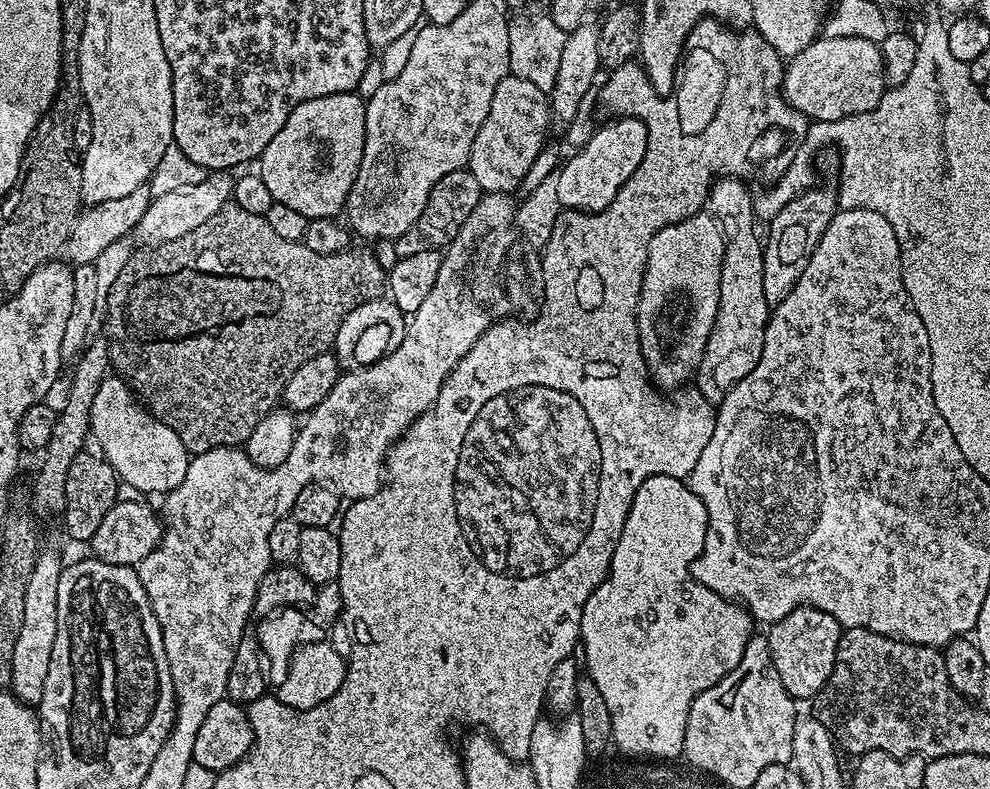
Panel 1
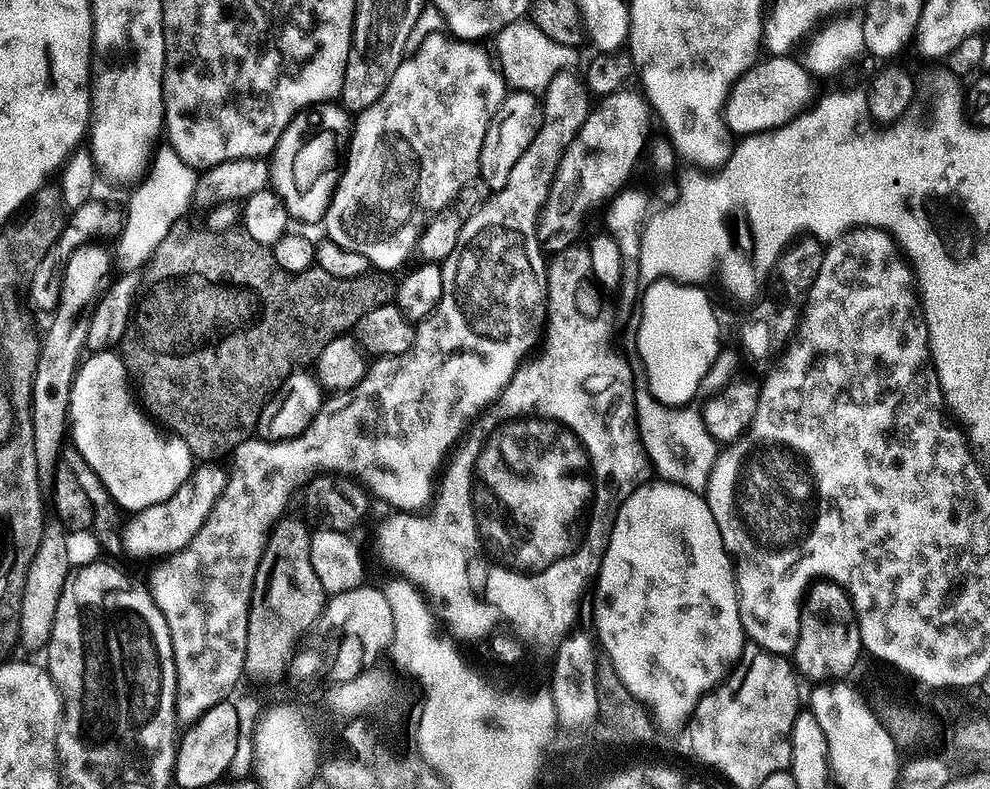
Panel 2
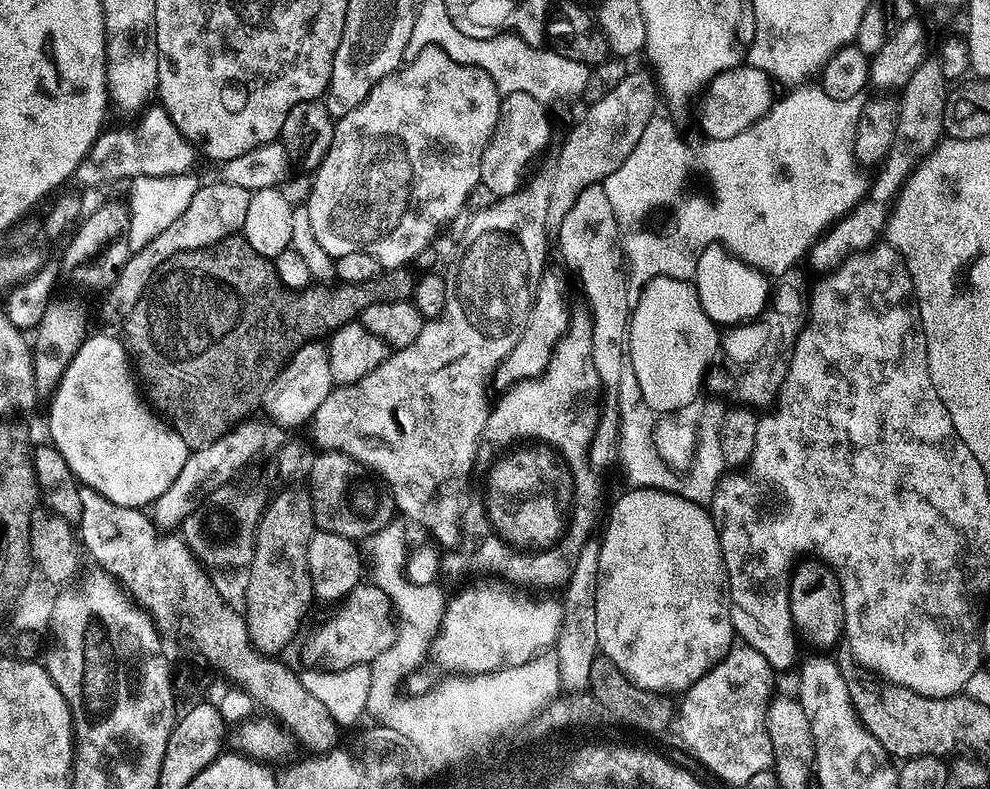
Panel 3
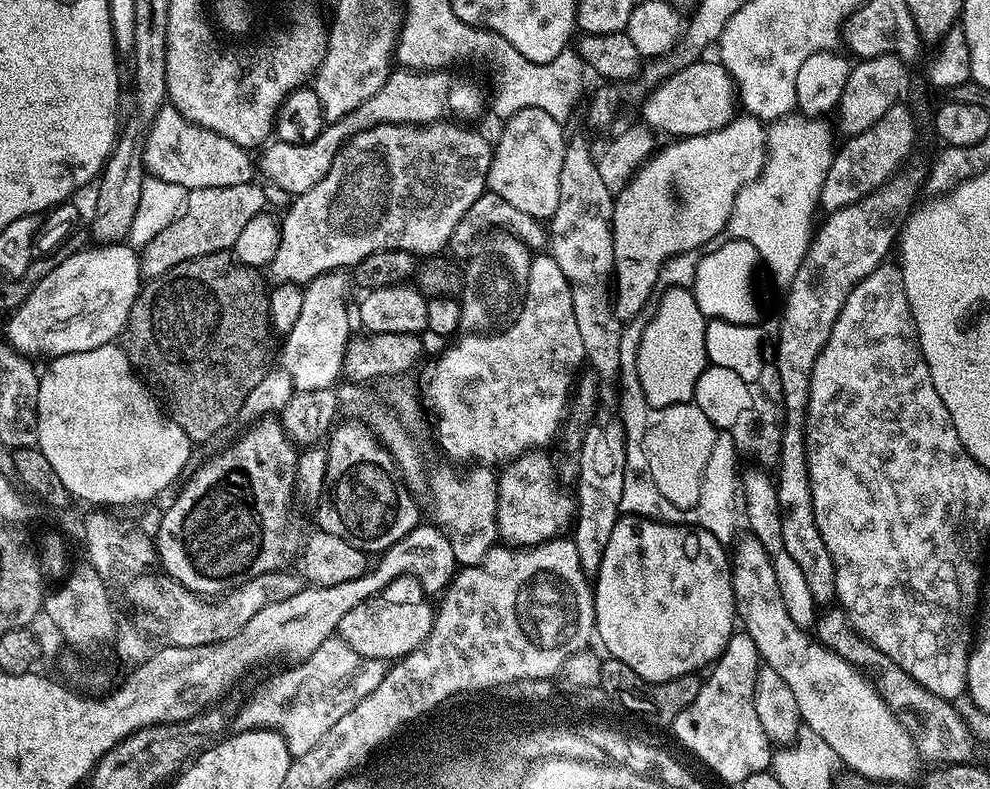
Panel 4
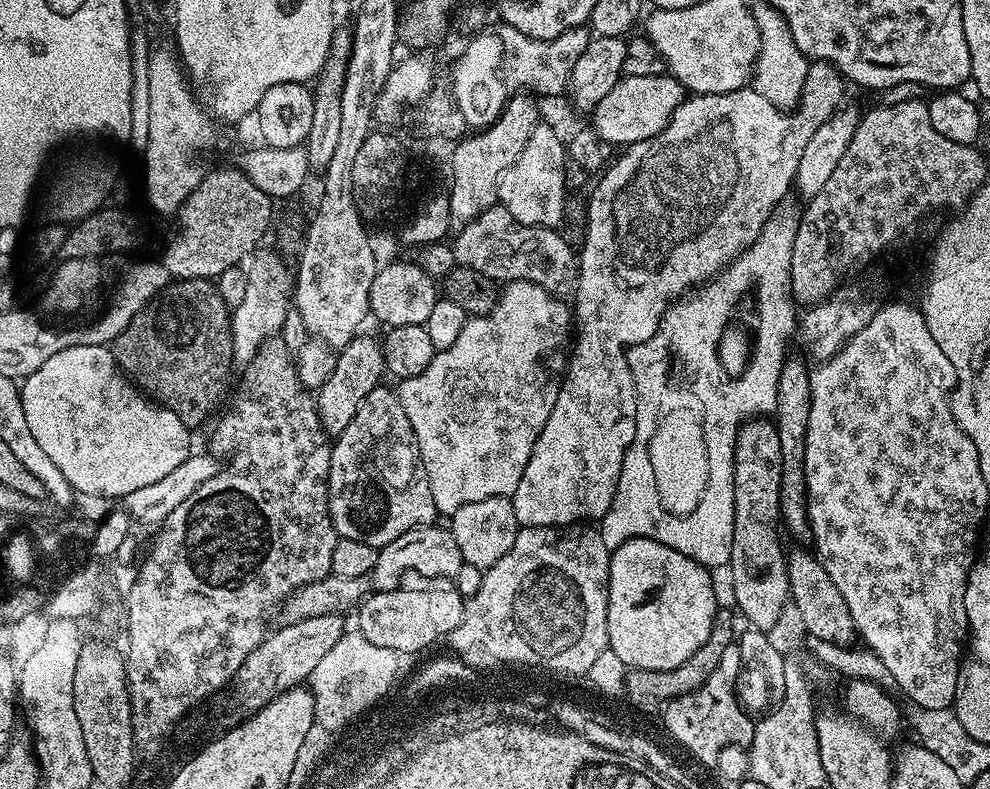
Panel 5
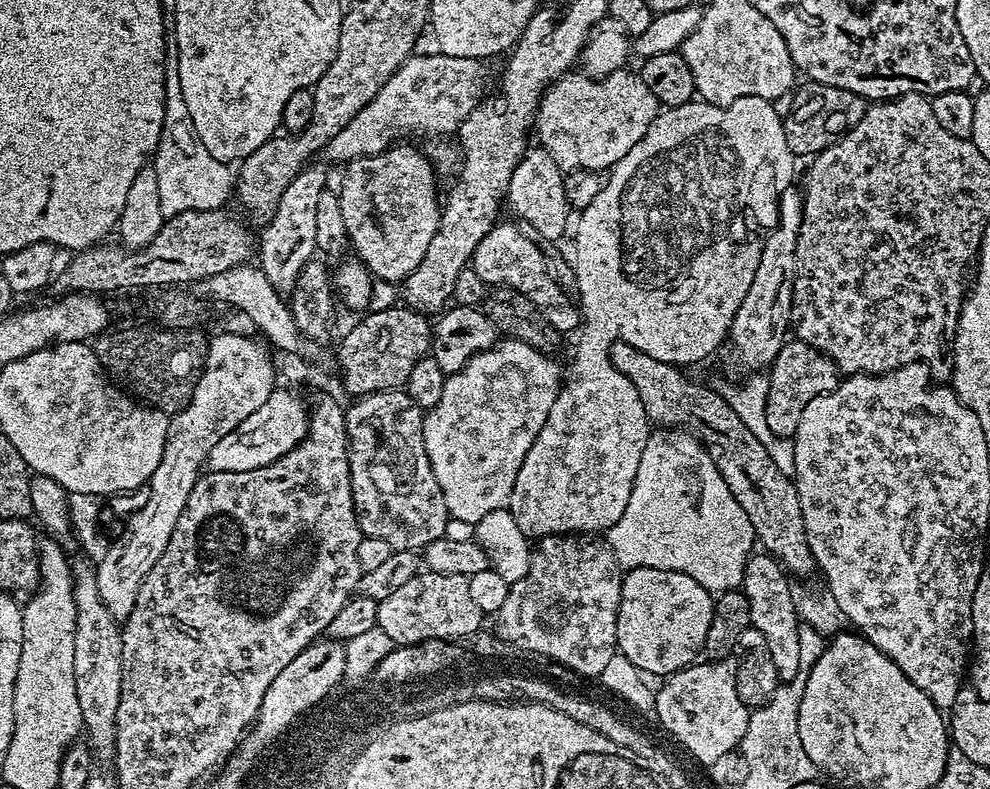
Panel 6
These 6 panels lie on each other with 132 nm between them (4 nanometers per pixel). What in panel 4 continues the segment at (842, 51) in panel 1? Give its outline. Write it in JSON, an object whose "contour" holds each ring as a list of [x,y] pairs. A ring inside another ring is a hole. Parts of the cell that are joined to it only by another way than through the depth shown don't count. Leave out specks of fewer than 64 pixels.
{"contour":[[[699,62],[694,65],[686,66],[678,70],[673,76],[665,76],[659,84],[651,89],[652,92],[644,100],[644,120],[653,133],[665,132],[668,138],[683,138],[685,136],[697,136],[718,130],[728,124],[733,119],[734,111],[732,107],[737,107],[738,96],[734,91],[734,83],[729,72],[719,62],[706,64]]]}

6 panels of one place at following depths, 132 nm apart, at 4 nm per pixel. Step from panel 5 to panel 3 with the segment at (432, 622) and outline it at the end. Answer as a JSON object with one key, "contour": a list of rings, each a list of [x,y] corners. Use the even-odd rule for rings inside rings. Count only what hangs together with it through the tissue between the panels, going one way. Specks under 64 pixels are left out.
{"contour":[[[361,582],[339,601],[336,613],[313,634],[304,648],[305,665],[344,666],[368,664],[395,642],[397,617],[391,599],[371,582]]]}

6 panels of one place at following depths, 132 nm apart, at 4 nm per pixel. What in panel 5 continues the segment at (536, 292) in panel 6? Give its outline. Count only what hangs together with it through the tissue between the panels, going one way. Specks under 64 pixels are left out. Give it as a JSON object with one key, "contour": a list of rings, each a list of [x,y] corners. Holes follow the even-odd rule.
{"contour":[[[499,204],[463,225],[459,231],[460,234],[452,242],[457,265],[478,270],[479,273],[486,274],[497,282],[508,283],[516,280],[534,282],[548,293],[554,293],[561,298],[567,297],[566,294],[569,295],[573,291],[578,264],[575,251],[572,252],[561,231],[548,227],[528,227],[517,222],[511,212]]]}

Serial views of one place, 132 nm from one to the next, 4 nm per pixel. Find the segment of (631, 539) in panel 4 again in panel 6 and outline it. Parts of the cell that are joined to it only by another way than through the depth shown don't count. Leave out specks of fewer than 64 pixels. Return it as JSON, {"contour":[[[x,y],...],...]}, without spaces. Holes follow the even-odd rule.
{"contour":[[[633,568],[620,581],[620,605],[618,606],[618,630],[616,631],[616,646],[619,655],[630,658],[634,667],[639,668],[641,672],[649,677],[660,676],[667,677],[669,674],[678,671],[680,668],[686,668],[697,659],[696,655],[701,655],[704,643],[706,642],[706,630],[710,630],[710,618],[712,617],[713,593],[707,592],[694,578],[690,578],[681,572],[666,570],[665,568]]]}

